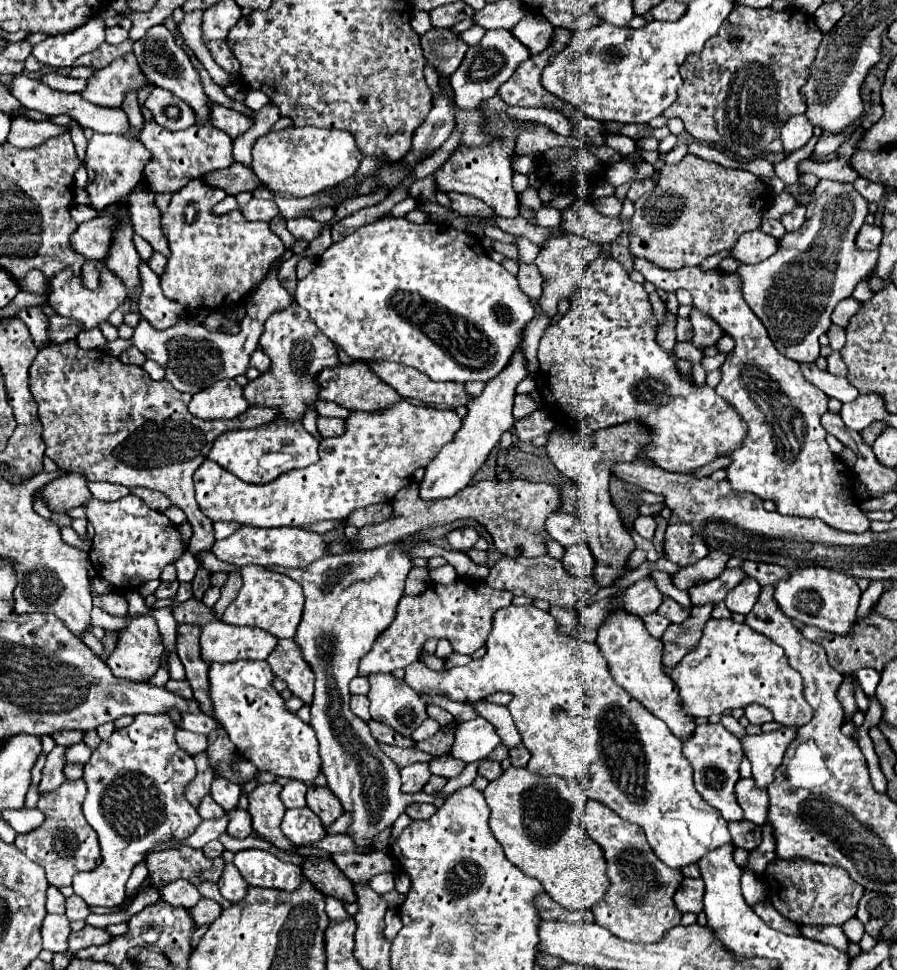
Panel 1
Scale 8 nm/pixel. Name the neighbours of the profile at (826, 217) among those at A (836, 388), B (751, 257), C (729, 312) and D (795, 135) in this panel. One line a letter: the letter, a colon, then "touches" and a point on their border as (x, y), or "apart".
A: touches (807, 362)
B: touches (764, 259)
C: touches (762, 322)
D: apart

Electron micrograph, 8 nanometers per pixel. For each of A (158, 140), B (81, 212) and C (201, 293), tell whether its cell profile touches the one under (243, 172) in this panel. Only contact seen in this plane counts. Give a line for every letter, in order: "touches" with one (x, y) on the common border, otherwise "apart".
A: touches (218, 169)
B: apart
C: touches (213, 186)

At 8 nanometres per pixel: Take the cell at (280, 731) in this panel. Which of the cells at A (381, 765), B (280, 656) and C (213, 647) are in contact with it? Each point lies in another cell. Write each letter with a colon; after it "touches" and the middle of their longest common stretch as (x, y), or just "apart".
A: touches (319, 746)
B: touches (270, 667)
C: touches (236, 660)

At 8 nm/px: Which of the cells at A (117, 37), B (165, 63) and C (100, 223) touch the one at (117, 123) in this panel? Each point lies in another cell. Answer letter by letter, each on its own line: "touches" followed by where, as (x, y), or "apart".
A: apart
B: apart
C: apart

